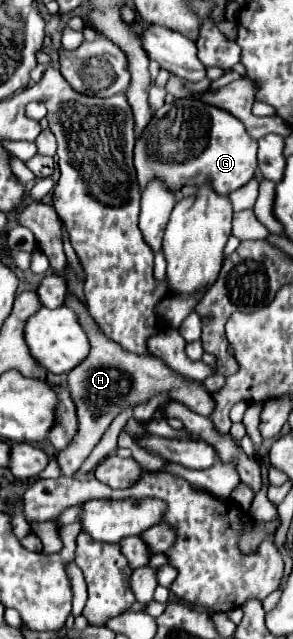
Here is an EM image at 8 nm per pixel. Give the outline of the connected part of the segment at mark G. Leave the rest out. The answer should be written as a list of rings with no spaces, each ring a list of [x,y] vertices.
[[[180,98],[158,108],[140,138],[136,138],[136,178],[140,190],[146,190],[152,180],[160,180],[170,192],[178,192],[182,186],[208,184],[214,192],[228,196],[254,178],[256,148],[256,140],[246,134],[232,114],[194,98]]]

